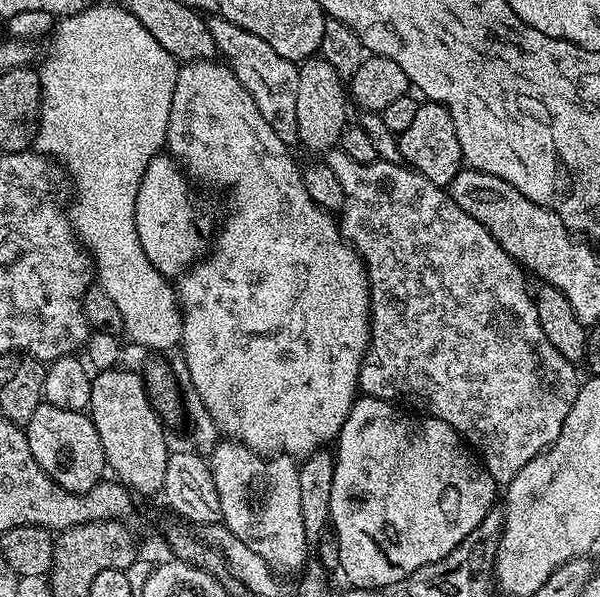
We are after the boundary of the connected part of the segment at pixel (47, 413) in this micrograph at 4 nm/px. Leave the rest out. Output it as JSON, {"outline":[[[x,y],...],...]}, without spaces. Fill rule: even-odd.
{"outline":[[[42,401],[38,409],[34,409],[34,417],[30,417],[26,425],[26,434],[30,453],[34,453],[34,461],[38,461],[40,468],[54,482],[62,485],[62,489],[81,495],[94,489],[94,485],[105,478],[102,441],[98,437],[98,429],[94,429],[91,415],[83,411],[60,409]]]}

